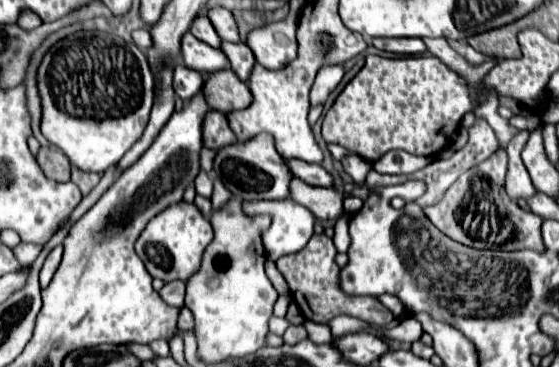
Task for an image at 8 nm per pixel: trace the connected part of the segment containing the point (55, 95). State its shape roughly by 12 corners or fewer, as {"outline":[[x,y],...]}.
{"outline":[[105,31],[37,69],[41,133],[105,173],[155,99],[145,53]]}

